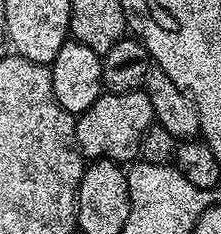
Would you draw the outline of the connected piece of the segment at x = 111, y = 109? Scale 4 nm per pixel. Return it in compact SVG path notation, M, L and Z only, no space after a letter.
M145 89L119 94L103 92L96 100L96 104L92 104L92 108L77 115L74 135L83 159L107 158L119 164L130 164L139 157L144 132L148 132L148 128L153 125L155 120L152 100L148 100Z

